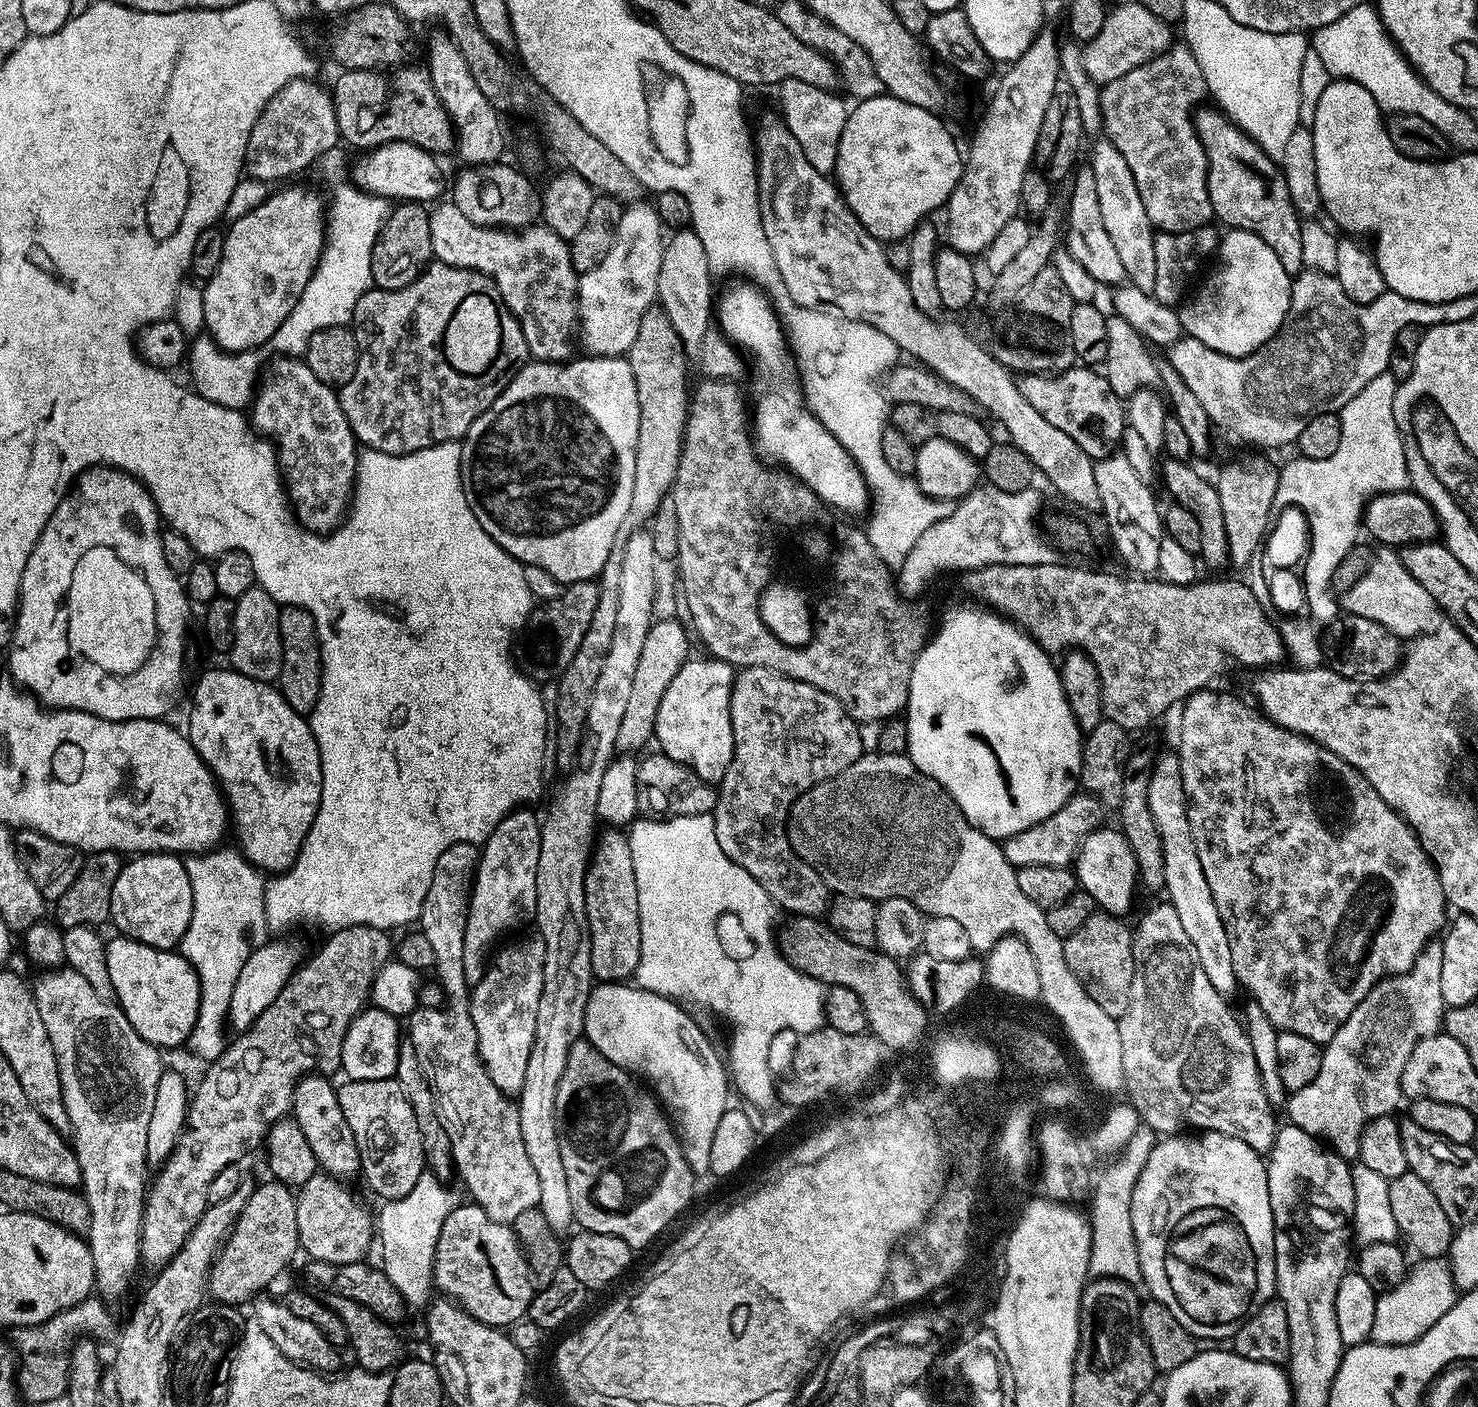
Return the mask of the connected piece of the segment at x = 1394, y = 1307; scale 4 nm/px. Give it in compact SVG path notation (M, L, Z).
M1426 1258L1418 1263L1411 1267L1408 1277L1399 1286L1377 1297L1371 1330L1373 1343L1406 1345L1416 1341L1456 1304L1458 1290L1447 1263L1440 1258Z

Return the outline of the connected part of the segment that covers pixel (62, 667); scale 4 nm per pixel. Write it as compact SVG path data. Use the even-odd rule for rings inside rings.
M89 468L87 472L80 475L79 480L74 485L74 491L65 495L60 504L54 510L54 514L50 518L50 522L46 522L46 526L42 530L42 534L38 538L38 542L34 546L34 550L30 554L30 558L26 562L26 570L22 570L22 582L20 583L20 598L16 605L16 619L12 626L12 638L6 645L8 651L8 672L13 676L15 683L19 685L23 691L36 697L41 705L47 706L49 709L69 708L70 710L78 710L86 714L94 714L103 720L158 720L167 717L168 707L172 704L172 695L176 692L176 687L180 684L180 679L184 676L184 647L188 644L188 608L190 609L190 601L184 592L184 585L181 577L170 570L170 566L166 566L166 558L162 554L162 517L156 511L156 503L152 501L152 494L129 472L121 472L119 468Z

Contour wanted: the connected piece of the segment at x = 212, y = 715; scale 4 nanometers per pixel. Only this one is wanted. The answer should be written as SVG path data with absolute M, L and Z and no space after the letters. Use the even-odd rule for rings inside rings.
M212 668L197 678L186 735L224 793L234 832L236 828L235 843L239 851L265 873L279 874L298 858L302 842L318 814L322 798L318 746L311 723L293 710L271 683L255 680L235 670L227 671Z

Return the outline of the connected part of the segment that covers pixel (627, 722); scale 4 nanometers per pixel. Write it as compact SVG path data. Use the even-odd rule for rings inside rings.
M660 619L650 626L650 634L646 634L646 642L642 645L642 655L638 657L638 670L634 670L634 682L630 682L630 699L626 714L622 714L622 727L618 730L617 753L643 753L649 747L647 744L653 743L662 694L666 694L666 686L674 682L674 674L678 674L678 670L682 670L684 663L690 659L689 629L685 628L676 620Z

